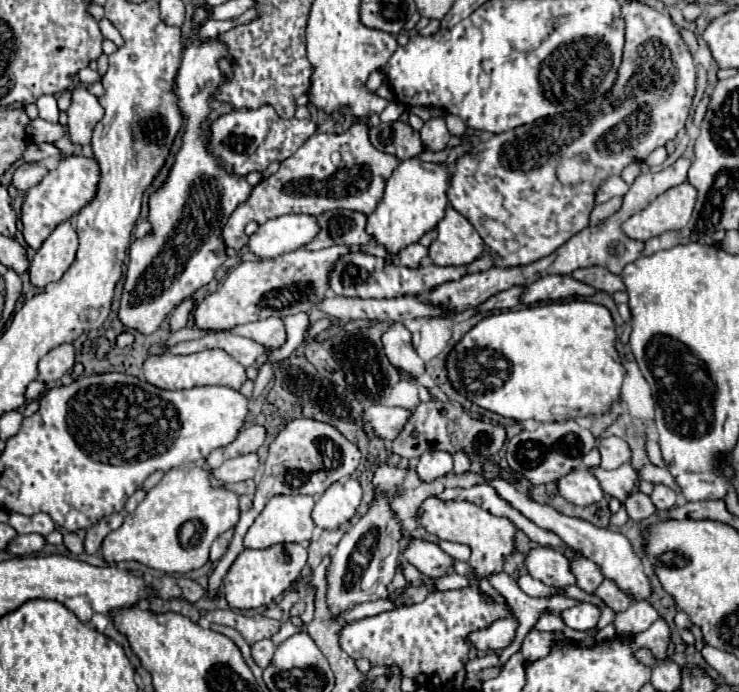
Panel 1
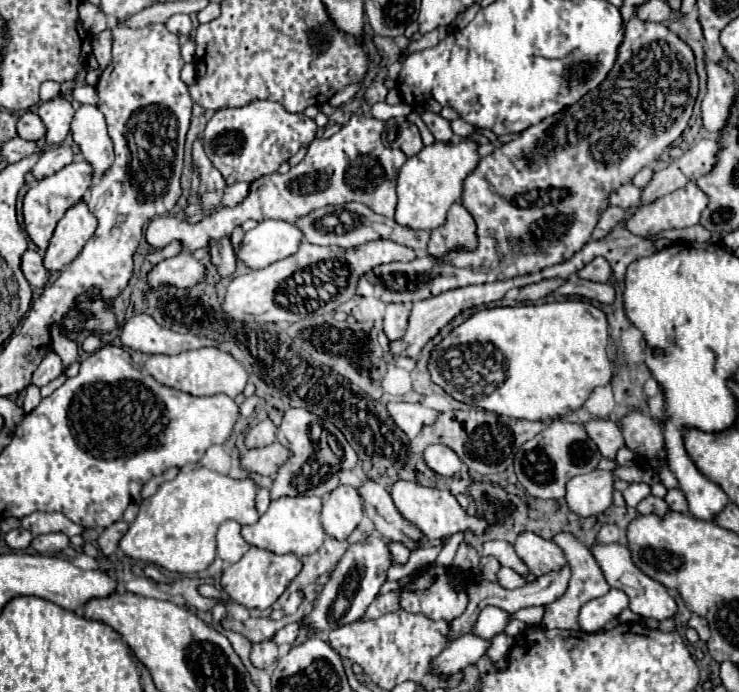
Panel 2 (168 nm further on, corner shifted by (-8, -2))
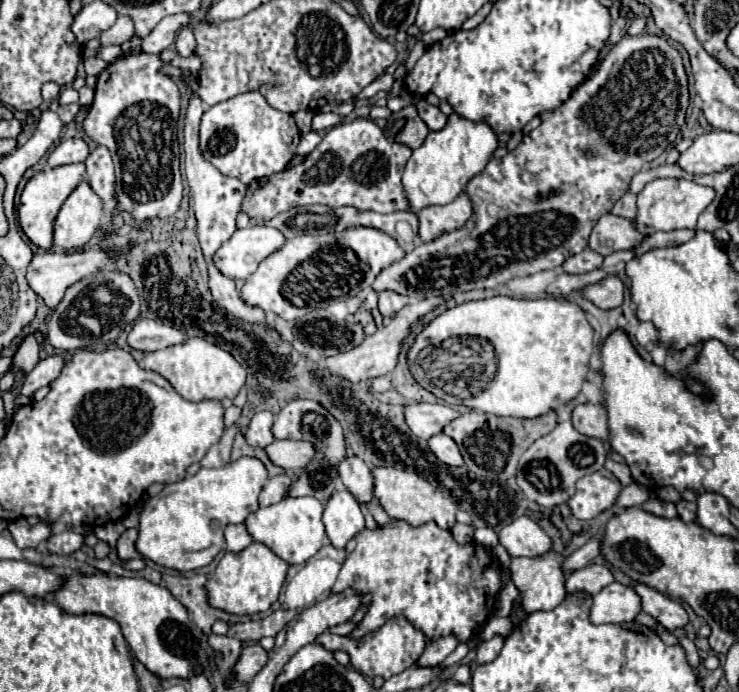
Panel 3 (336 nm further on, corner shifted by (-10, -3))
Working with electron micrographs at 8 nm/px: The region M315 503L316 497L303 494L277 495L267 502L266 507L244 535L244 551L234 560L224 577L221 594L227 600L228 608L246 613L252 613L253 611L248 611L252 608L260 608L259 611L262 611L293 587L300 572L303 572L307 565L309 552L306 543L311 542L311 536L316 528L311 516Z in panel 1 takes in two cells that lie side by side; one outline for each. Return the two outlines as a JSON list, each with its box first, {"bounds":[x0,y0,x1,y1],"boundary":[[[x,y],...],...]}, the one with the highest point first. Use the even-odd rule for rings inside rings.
[{"bounds":[244,494,316,549],"boundary":[[[303,494],[273,496],[244,535],[244,547],[262,549],[281,543],[311,542],[311,536],[316,528],[311,516],[315,503],[316,497]]]},{"bounds":[221,543,308,613],"boundary":[[[281,543],[269,548],[245,548],[234,560],[224,577],[221,594],[227,600],[230,609],[252,613],[252,608],[259,611],[274,604],[283,594],[293,587],[300,572],[307,565],[308,548],[303,543]]]}]

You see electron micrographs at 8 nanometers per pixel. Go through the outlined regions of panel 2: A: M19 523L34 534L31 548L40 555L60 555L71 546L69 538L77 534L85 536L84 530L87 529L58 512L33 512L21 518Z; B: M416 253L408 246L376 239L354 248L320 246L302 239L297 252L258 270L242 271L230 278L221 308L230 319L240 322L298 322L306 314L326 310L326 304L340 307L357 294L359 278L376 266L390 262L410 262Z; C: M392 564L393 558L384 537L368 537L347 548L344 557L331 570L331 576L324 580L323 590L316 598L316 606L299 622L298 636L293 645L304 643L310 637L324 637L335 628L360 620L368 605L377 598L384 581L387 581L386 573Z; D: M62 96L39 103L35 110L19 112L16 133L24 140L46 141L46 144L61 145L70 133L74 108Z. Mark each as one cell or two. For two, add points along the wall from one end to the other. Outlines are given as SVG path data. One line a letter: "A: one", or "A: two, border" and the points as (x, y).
A: two, border (35, 537), (40, 533), (56, 531), (62, 531), (69, 537)
B: one
C: one
D: two, border (35, 109), (45, 128), (45, 138)

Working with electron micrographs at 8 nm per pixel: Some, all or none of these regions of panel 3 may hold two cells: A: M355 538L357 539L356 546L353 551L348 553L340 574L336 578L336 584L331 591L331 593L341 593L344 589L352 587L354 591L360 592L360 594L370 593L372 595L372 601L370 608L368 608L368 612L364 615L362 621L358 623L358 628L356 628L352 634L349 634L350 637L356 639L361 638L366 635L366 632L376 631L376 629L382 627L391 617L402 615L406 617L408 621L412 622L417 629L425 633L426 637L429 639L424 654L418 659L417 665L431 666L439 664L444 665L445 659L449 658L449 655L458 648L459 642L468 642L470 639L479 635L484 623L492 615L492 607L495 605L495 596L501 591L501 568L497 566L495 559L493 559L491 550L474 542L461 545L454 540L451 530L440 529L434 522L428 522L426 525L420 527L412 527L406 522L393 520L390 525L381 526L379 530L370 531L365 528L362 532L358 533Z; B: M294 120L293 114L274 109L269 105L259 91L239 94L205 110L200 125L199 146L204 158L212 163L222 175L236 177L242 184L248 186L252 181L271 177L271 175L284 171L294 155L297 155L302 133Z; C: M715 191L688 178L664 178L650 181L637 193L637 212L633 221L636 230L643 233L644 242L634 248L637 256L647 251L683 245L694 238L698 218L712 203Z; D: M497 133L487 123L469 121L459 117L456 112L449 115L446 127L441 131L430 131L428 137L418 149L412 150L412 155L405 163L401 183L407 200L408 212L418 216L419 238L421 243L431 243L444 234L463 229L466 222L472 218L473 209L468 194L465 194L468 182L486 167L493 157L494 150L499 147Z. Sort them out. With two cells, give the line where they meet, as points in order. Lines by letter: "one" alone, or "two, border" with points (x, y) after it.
A: two, border (429, 640), (451, 633), (459, 641)
B: one
C: two, border (695, 229), (673, 228), (669, 231), (656, 231), (651, 235), (645, 236)
D: two, border (464, 192), (460, 192), (450, 202), (445, 204), (426, 206), (416, 215)

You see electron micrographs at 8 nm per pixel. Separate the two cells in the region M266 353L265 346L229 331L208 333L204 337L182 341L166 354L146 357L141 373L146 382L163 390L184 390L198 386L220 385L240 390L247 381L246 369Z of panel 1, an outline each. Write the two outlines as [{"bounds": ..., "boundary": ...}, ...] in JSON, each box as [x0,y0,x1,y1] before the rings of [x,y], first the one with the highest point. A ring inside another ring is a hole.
[{"bounds":[167,331,266,368],"boundary":[[[229,331],[208,333],[204,337],[179,342],[172,348],[167,349],[167,353],[187,355],[213,349],[228,352],[230,356],[238,360],[239,364],[242,364],[245,368],[255,365],[258,358],[266,353],[265,346],[258,344],[252,338],[240,336]]]},{"bounds":[141,349,247,390],"boundary":[[[213,349],[195,354],[174,355],[170,353],[146,357],[141,370],[146,382],[163,390],[184,390],[198,386],[220,385],[240,390],[247,381],[245,366],[239,364],[228,352]]]}]

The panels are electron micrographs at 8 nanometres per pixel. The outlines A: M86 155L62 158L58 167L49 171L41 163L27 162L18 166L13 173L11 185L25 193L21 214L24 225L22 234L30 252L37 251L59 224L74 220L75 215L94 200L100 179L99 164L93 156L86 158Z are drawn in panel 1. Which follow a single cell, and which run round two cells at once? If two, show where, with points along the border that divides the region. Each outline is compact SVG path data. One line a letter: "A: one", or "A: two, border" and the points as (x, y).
A: two, border (47, 171), (37, 183), (24, 192)

